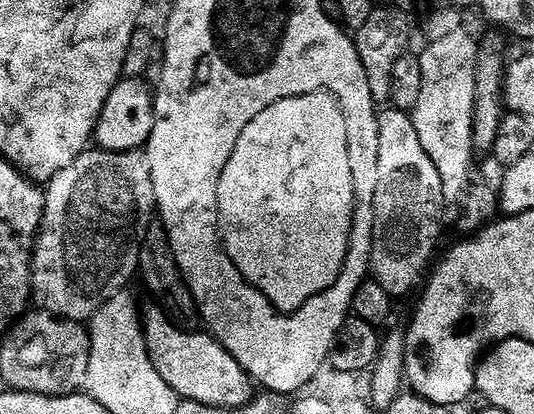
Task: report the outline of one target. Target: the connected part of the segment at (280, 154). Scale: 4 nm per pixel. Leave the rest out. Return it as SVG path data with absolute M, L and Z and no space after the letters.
M312 92L308 95L297 95L283 99L268 106L246 129L242 129L242 137L238 137L238 145L226 165L218 185L218 209L220 210L220 233L224 250L232 259L232 264L239 269L241 275L261 291L268 302L281 313L300 310L316 295L321 295L327 287L336 282L341 271L345 270L348 248L352 238L352 221L358 202L355 175L351 169L351 155L348 148L348 126L340 100L331 92Z

